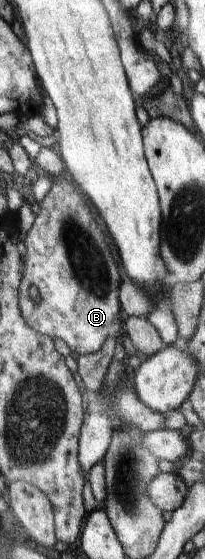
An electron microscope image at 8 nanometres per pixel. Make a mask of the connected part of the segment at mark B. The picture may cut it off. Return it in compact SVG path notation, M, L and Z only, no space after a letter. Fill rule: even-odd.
M55 181L39 204L40 212L23 241L27 248L19 286L19 307L32 330L64 340L72 352L96 354L108 337L120 337L118 312L122 280L118 262L106 242L106 234L95 222L90 201L76 184ZM36 286L40 302L28 298L28 288Z

